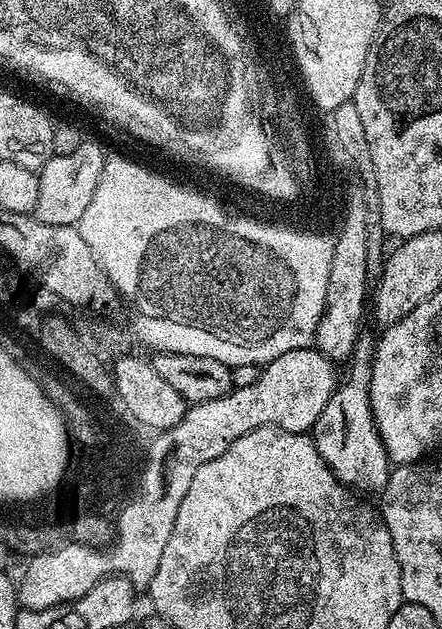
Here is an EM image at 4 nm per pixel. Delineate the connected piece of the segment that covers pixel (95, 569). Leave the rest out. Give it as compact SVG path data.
M316 348L284 352L284 356L276 356L276 360L262 367L260 380L256 384L239 386L230 393L216 400L208 400L191 405L186 414L172 428L155 433L149 449L146 451L147 476L143 478L139 490L129 495L128 501L118 510L116 515L116 533L109 545L91 546L84 542L63 542L31 557L25 563L26 571L16 582L19 603L27 610L43 610L59 606L65 602L84 596L84 592L92 592L100 580L111 576L125 576L133 584L135 591L145 591L152 584L152 576L160 568L160 559L164 556L164 548L168 545L168 536L172 536L172 524L176 524L176 512L180 512L180 503L192 485L192 476L208 464L208 460L216 460L229 446L236 444L240 436L252 432L261 426L276 426L279 430L287 430L293 434L304 434L313 431L320 419L321 412L328 404L329 398L340 385L340 377L335 363L325 358Z

